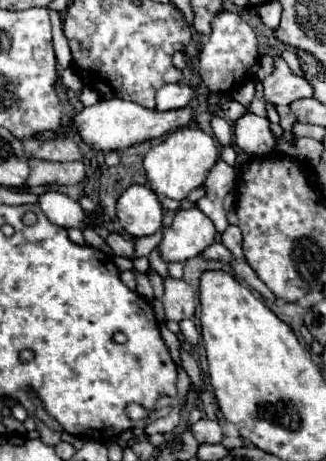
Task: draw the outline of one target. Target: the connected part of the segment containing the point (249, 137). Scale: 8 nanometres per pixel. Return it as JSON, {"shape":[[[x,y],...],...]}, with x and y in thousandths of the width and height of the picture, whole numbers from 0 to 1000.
{"shape":[[[755,243],[718,265],[718,308],[773,343],[822,343],[847,330],[847,299],[822,256],[798,256],[773,243]]]}

